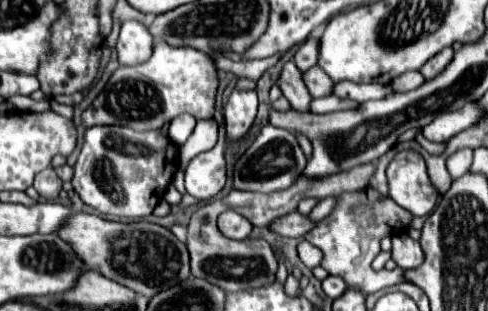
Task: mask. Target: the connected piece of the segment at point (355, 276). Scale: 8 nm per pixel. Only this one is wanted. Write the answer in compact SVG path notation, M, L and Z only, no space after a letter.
M364 188L358 192L344 192L338 198L336 208L320 220L320 224L310 230L304 238L324 252L322 268L328 274L340 276L348 286L358 286L364 294L372 294L384 288L384 278L374 278L372 260L380 252L380 238L404 232L412 220L412 214L400 208L392 198L380 196L376 190Z

